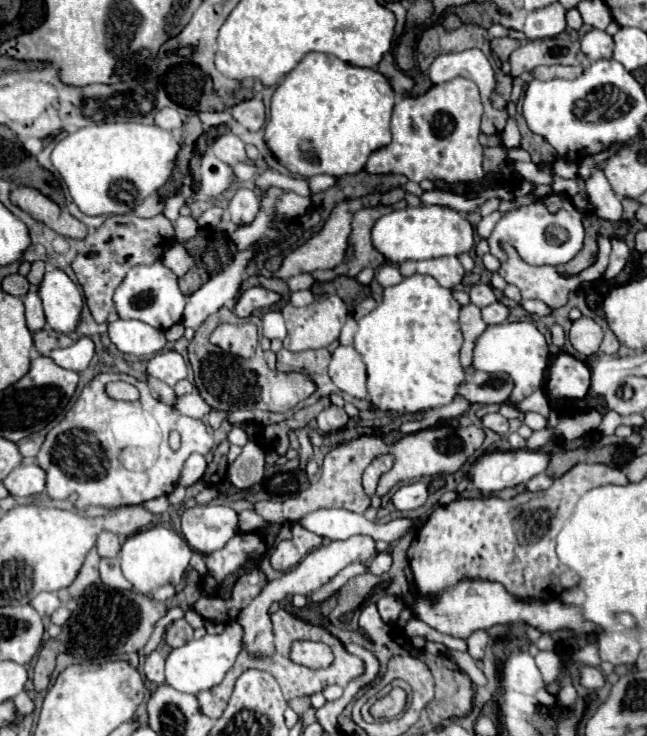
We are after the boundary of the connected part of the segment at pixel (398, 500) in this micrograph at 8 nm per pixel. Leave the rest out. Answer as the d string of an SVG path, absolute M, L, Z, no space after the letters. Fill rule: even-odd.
M414 482L414 484L404 484L398 488L392 496L392 504L398 510L416 510L420 508L428 498L428 488L424 482Z

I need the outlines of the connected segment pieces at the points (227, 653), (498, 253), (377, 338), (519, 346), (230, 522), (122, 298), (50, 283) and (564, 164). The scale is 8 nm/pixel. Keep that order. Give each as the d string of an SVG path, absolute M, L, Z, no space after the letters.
M238 622L228 624L222 634L206 634L200 640L190 640L168 654L166 684L179 692L188 692L197 698L198 692L220 684L224 674L232 668L240 650L242 650L242 626Z
M568 198L560 200L560 208L550 208L548 202L550 200L535 200L532 204L512 210L504 218L500 218L488 238L488 246L490 246L488 252L504 262L504 252L498 248L498 242L502 240L502 242L512 244L518 250L520 258L530 266L542 266L542 264L558 266L558 264L572 260L576 252L580 252L582 248L584 214L578 212Z
M414 274L404 278L400 284L386 288L382 296L382 304L360 320L354 346L340 344L334 350L330 362L332 382L342 392L354 398L368 399L378 410L426 412L450 404L456 398L456 384L464 380L464 370L458 360L458 350L462 346L458 312L460 312L460 304L452 298L452 292L448 288L440 288L440 284L436 284L436 280L432 280L430 276Z
M526 320L520 322L504 322L488 326L476 340L474 354L472 354L472 366L482 372L504 372L514 380L514 390L506 404L518 404L522 398L530 396L536 388L542 386L546 368L548 368L548 344L544 334Z
M216 502L194 506L182 514L182 532L196 552L210 554L238 534L238 514Z
M158 260L148 266L138 264L130 268L114 292L114 308L122 320L142 320L162 332L180 322L184 304L186 298L178 288L178 276Z
M48 264L38 286L38 296L42 300L46 324L54 332L66 334L76 330L84 300L78 292L78 286L66 276L66 272Z
M556 160L552 164L552 176L558 178L566 178L566 180L576 180L578 178L578 164L576 162L568 162L568 160Z

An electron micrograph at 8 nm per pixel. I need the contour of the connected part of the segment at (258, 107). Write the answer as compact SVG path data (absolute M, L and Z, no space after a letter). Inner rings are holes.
M252 98L244 100L228 110L236 122L240 122L246 130L260 130L264 126L264 104L262 98Z

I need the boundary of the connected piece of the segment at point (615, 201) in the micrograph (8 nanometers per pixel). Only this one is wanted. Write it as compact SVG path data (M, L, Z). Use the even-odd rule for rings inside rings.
M594 172L592 178L586 182L586 190L588 190L590 200L594 204L594 212L604 220L620 220L622 202L612 192L610 184L604 184L604 182L606 182L606 178L600 176L598 172ZM600 186L606 186L606 188L600 188Z

